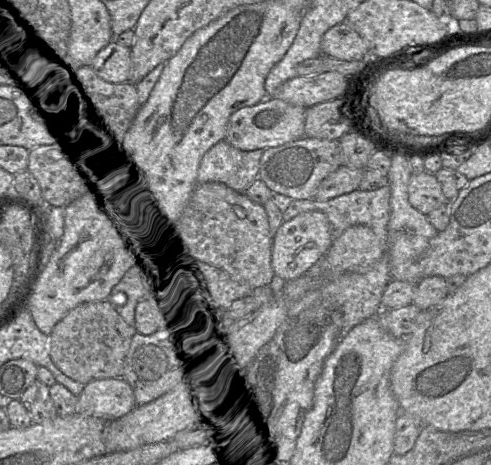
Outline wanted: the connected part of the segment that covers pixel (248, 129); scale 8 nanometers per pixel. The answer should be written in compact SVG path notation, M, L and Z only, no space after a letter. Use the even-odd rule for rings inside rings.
M266 98L262 102L234 112L227 123L224 141L241 151L266 150L304 137L307 108L280 99Z

